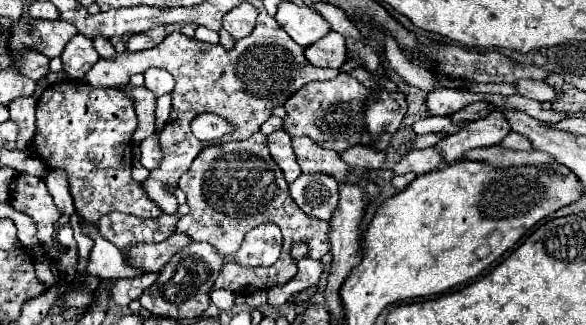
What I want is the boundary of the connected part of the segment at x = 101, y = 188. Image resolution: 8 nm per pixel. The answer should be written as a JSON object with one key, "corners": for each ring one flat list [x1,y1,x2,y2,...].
{"corners":[[62,81,44,89,36,107,36,135,30,151,40,157,50,169,62,169,70,177,70,195,74,199,78,215,94,223,100,215,120,211,138,217,158,217,160,209,148,199,142,185,130,177,132,169,132,133,138,125,134,113,134,99,120,87,90,87,82,81]]}

